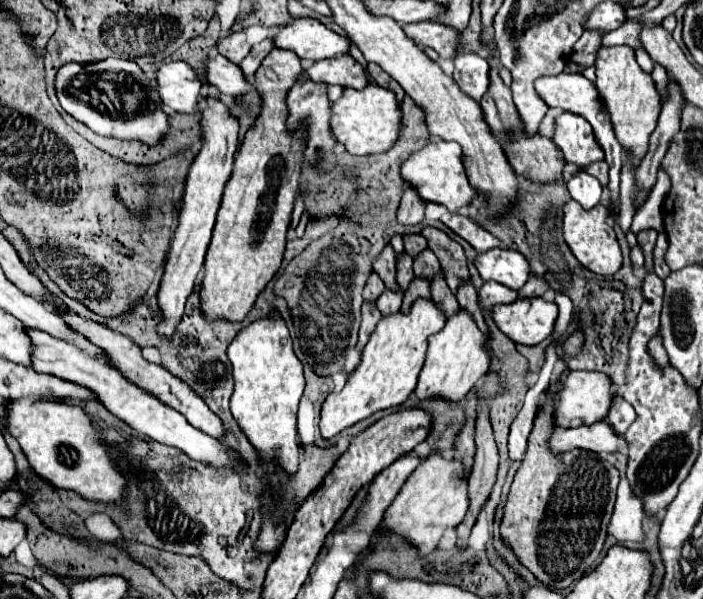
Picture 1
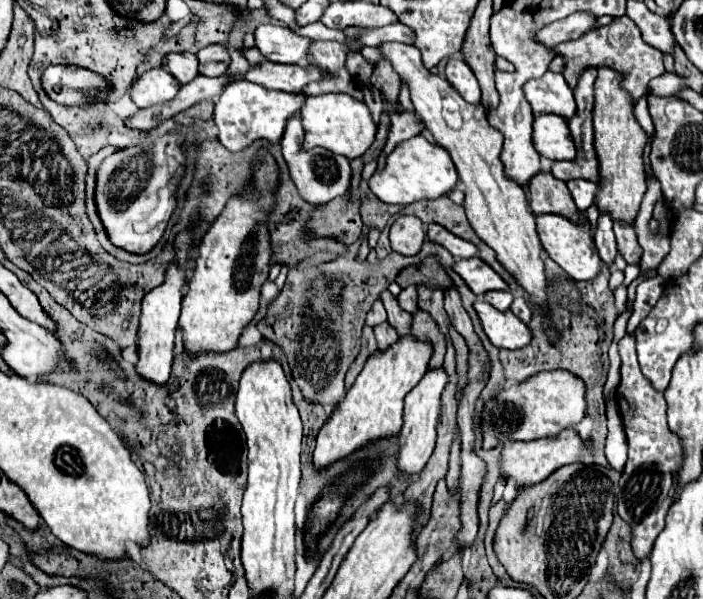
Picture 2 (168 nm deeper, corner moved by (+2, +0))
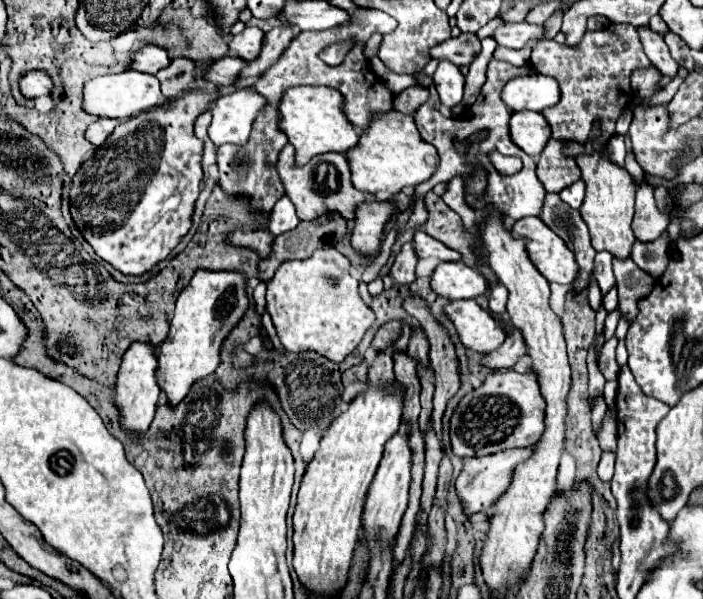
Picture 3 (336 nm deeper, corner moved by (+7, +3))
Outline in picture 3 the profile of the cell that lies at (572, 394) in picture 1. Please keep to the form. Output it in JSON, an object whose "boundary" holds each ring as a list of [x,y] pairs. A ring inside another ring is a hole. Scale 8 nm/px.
{"boundary":[[[502,370],[484,380],[484,384],[462,398],[450,420],[452,450],[456,456],[486,456],[508,448],[536,444],[546,428],[546,402],[540,392],[538,374]]]}

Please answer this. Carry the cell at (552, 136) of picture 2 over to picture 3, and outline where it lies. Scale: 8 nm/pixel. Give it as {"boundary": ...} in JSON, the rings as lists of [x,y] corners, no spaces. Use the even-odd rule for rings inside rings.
{"boundary":[[[514,112],[510,118],[510,134],[526,154],[538,158],[552,138],[552,128],[540,112]]]}

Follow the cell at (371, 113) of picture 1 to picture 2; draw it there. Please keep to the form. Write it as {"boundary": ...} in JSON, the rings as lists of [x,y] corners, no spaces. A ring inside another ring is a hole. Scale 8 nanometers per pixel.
{"boundary":[[[323,93],[317,97],[307,97],[301,107],[301,123],[305,129],[303,149],[323,147],[327,151],[345,155],[347,159],[361,157],[371,147],[377,133],[369,107],[345,93]]]}

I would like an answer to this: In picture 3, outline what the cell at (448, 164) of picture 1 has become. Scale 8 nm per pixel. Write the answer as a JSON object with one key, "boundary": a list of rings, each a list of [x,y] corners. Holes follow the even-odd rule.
{"boundary":[[[396,110],[378,116],[378,120],[374,120],[374,124],[360,134],[360,144],[356,144],[356,148],[346,156],[354,188],[376,196],[396,196],[404,188],[414,188],[426,182],[436,172],[440,162],[438,150],[420,138],[414,118]]]}

